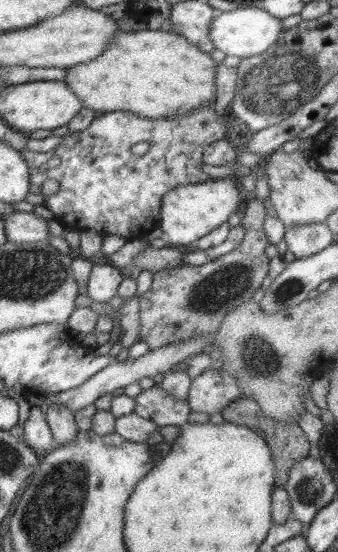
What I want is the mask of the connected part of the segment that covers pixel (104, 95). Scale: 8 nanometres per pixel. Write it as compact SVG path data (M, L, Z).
M147 28L116 33L103 53L95 59L65 68L66 76L63 81L82 101L83 106L90 110L101 110L104 113L128 111L151 119L171 119L187 115L205 102L215 102L216 65L217 62L212 59L210 53L194 46L185 36L160 28Z

